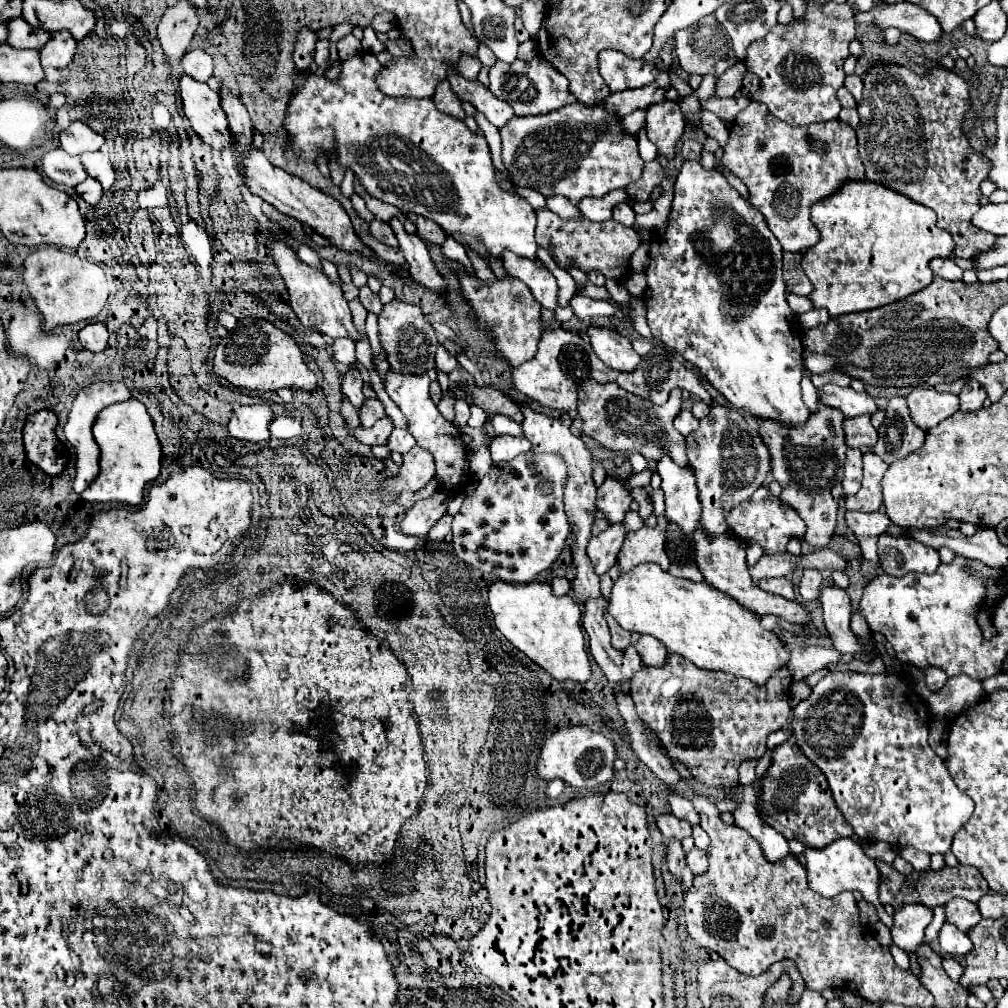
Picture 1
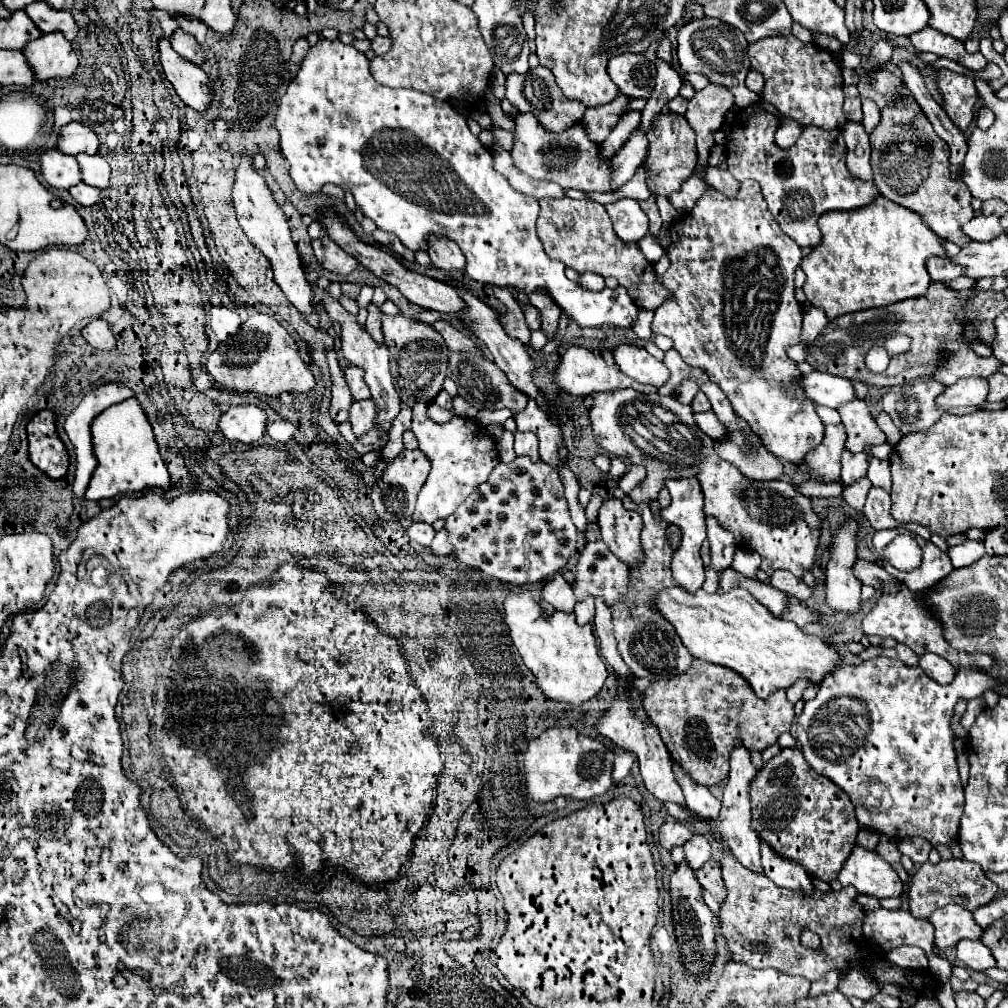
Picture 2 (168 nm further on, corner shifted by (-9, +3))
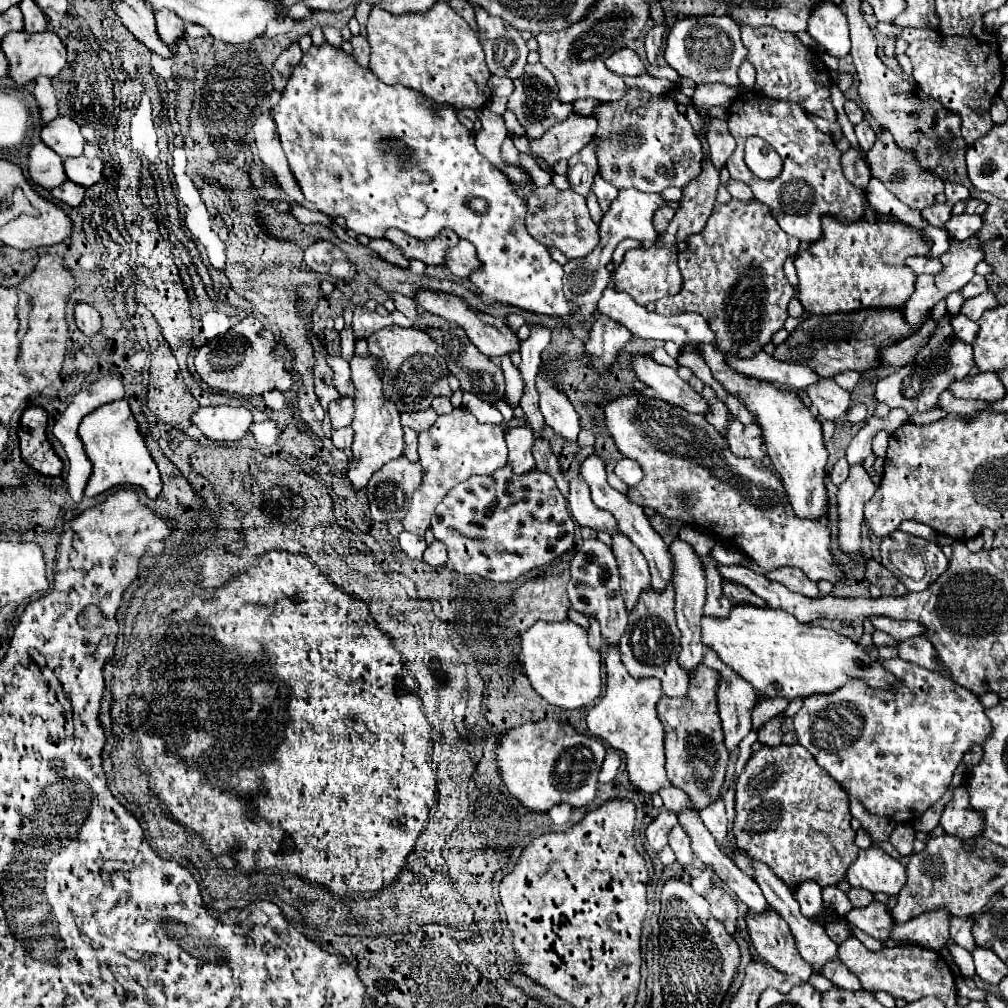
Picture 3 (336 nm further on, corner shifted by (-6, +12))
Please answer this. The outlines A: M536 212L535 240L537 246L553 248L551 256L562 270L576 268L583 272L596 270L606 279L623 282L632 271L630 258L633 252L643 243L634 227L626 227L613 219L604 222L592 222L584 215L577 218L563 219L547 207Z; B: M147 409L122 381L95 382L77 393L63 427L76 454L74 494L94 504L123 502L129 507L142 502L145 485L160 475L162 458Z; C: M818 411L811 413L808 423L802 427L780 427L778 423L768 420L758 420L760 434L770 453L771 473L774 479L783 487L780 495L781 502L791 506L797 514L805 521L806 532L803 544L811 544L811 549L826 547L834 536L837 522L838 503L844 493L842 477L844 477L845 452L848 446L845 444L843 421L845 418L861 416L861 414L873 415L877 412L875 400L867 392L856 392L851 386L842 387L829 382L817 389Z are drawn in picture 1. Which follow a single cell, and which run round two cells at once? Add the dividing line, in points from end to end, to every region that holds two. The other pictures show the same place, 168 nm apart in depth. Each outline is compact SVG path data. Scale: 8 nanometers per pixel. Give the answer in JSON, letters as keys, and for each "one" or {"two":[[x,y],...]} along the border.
{"A":"one","B":{"two":[[132,397],[107,405],[95,417],[91,431],[97,445],[97,472],[80,494]]},"C":{"two":[[818,404],[821,403],[824,406],[834,407],[845,417]]}}

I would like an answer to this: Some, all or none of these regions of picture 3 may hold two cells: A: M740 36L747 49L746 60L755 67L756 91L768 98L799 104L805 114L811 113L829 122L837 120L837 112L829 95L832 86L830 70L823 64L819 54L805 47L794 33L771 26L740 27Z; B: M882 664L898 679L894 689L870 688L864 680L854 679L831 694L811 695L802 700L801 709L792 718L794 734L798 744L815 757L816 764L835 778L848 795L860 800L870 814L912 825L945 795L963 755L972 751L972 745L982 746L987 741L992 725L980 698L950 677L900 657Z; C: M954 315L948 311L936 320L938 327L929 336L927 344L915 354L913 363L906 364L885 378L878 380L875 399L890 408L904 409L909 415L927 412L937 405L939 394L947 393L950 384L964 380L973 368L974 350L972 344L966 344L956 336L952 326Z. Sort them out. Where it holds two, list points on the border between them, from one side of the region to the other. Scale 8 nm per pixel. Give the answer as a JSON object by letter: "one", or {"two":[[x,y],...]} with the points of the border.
{"A":"one","B":"one","C":"one"}

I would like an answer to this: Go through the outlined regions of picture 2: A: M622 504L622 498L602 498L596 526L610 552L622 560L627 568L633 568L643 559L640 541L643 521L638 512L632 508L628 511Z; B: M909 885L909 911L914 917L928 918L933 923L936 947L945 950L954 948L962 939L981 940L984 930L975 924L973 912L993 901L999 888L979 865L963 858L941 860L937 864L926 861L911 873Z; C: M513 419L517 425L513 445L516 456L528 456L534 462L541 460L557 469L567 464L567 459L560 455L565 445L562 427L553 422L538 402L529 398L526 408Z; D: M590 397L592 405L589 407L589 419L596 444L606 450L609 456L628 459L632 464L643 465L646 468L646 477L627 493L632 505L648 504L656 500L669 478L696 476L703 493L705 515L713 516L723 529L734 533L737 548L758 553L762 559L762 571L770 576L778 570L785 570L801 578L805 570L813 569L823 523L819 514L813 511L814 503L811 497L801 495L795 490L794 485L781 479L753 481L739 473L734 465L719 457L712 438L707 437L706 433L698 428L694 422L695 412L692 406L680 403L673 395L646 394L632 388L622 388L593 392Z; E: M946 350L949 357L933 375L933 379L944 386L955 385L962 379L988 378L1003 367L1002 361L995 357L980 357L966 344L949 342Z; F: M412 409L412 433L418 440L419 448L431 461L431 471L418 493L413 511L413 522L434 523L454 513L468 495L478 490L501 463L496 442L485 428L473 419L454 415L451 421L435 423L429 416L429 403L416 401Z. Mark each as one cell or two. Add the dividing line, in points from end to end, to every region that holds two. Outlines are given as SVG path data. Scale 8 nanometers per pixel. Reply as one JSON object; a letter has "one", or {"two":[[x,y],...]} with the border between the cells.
{"A":"one","B":{"two":[[973,911],[961,904],[949,902],[937,908],[929,918]]},"C":{"two":[[517,430],[530,431],[537,437],[540,459]]},"D":"one","E":"one","F":"one"}

